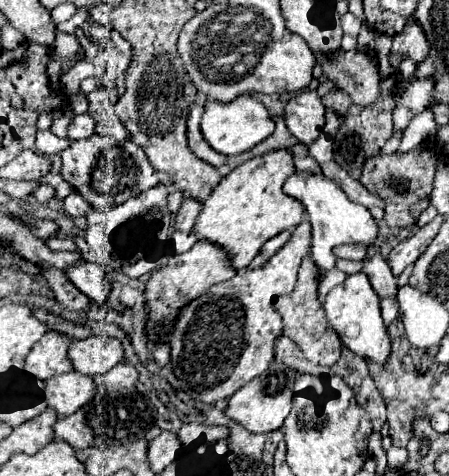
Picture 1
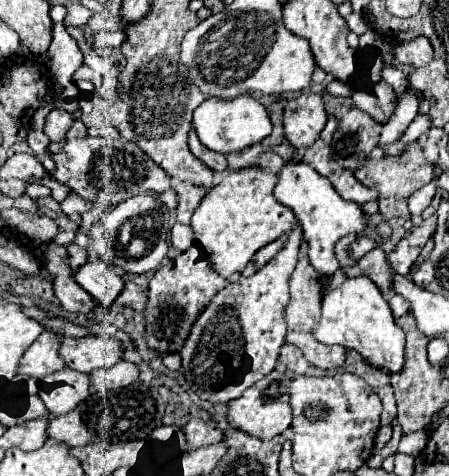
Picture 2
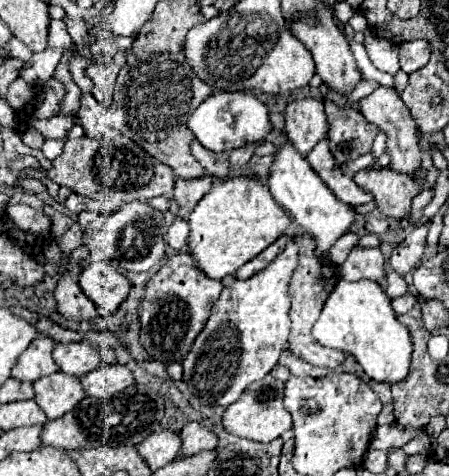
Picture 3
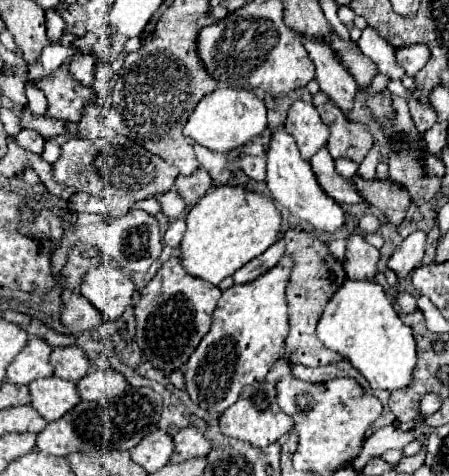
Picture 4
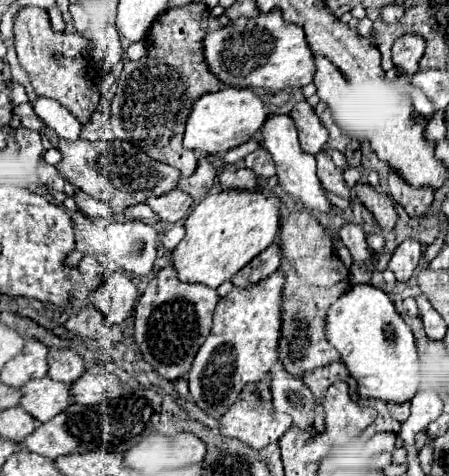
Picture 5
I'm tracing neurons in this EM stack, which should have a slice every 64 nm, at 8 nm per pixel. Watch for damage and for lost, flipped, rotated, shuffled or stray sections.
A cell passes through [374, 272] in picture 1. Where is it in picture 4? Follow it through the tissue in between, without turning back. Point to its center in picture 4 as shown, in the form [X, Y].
[362, 261]

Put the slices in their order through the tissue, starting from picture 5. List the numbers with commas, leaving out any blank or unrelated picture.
5, 4, 3, 2, 1

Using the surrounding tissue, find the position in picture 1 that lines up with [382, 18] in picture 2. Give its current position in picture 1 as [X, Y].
[376, 15]

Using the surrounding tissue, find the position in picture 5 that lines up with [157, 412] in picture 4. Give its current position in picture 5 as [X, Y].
[160, 412]

